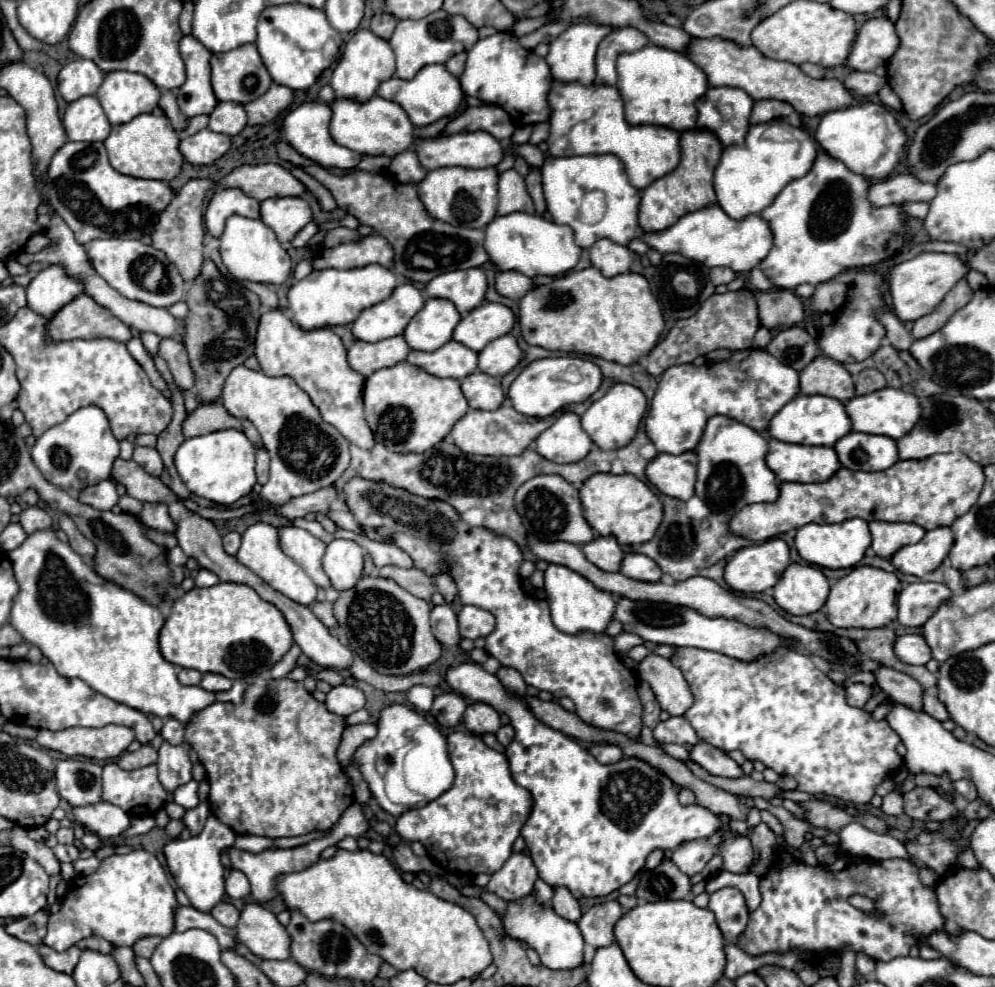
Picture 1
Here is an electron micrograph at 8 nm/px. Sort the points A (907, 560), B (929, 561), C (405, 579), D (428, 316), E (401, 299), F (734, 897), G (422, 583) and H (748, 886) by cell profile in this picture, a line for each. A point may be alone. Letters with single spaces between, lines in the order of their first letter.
A B
C G
D
E
F
H

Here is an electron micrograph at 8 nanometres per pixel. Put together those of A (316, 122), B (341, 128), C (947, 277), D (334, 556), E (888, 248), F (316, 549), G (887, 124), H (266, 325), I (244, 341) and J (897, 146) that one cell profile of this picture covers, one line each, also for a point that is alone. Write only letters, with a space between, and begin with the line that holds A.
A
B
C
D
E
F
G J
H
I

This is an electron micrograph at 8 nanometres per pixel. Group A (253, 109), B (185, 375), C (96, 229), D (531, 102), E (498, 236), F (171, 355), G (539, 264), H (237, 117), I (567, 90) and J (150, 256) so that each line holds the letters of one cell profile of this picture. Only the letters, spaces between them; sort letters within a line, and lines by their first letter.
A
B F
C
D
E G
H
I
J

